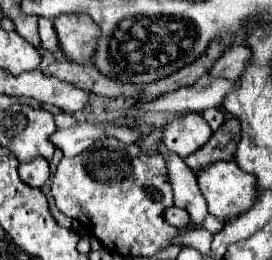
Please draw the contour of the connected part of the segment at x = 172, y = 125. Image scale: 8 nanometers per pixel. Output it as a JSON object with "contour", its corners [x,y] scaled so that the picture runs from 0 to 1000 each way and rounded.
{"contour":[[[684,435],[603,481],[596,542],[625,581],[654,588],[662,604],[691,604],[735,573],[772,535],[772,519],[779,496],[735,435]]]}

